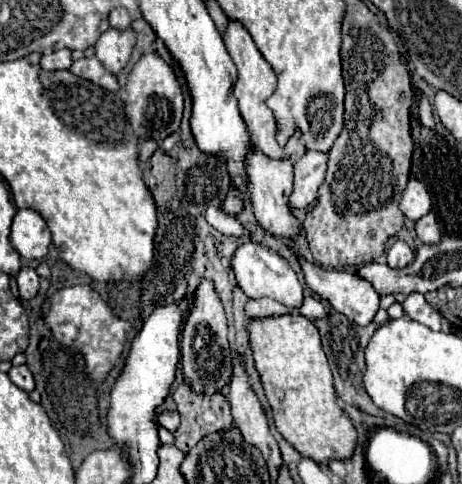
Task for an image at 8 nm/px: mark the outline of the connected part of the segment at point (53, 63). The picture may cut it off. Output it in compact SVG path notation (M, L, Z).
M61 48L49 56L41 56L41 68L43 70L69 70L73 64L71 60L71 50Z

